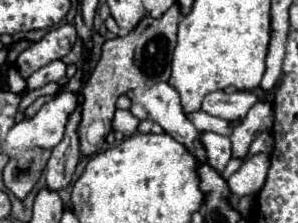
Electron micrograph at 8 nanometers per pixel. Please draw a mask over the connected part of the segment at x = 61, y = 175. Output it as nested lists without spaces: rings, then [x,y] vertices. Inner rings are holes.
[[[77,107],[77,111],[69,117],[63,141],[57,147],[53,147],[53,151],[51,151],[47,171],[45,171],[47,189],[61,191],[73,179],[75,167],[79,163],[79,139],[77,139],[77,125],[79,125],[79,119],[81,119],[79,111],[81,109]]]

